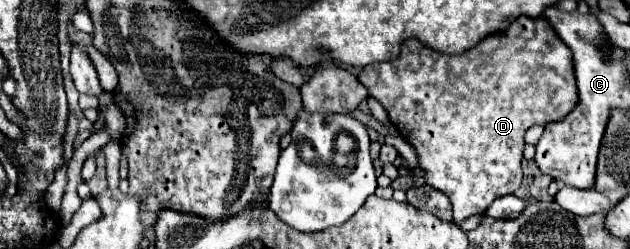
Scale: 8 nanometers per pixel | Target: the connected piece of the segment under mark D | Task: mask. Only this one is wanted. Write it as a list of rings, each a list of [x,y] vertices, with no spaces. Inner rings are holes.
[[[518,17],[516,21],[510,23],[510,27],[504,33],[488,35],[486,39],[482,39],[482,43],[478,47],[474,47],[474,49],[470,49],[470,51],[466,51],[462,55],[442,55],[442,53],[436,53],[436,51],[430,51],[428,47],[424,47],[418,39],[408,39],[408,41],[404,41],[400,57],[396,61],[370,63],[370,65],[366,65],[362,69],[358,79],[370,91],[370,95],[384,105],[384,109],[390,115],[392,125],[398,127],[400,135],[418,151],[420,167],[426,169],[426,183],[432,185],[434,189],[442,191],[450,199],[450,203],[454,207],[454,223],[456,225],[460,225],[464,219],[468,219],[472,215],[484,213],[494,199],[514,193],[520,187],[520,181],[522,181],[522,167],[520,167],[520,163],[522,163],[522,149],[524,149],[524,133],[532,125],[546,125],[546,123],[564,119],[576,107],[576,103],[578,103],[572,51],[570,51],[570,47],[562,39],[558,39],[556,31],[552,29],[552,25],[544,17],[538,17],[538,19]]]

